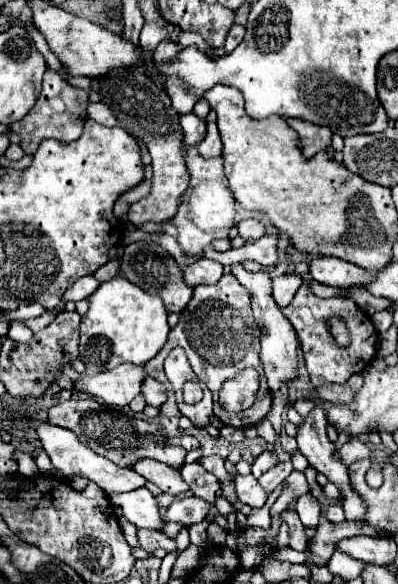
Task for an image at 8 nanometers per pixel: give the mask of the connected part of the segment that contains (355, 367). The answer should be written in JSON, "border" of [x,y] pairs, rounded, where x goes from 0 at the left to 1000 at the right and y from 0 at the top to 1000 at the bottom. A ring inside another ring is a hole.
{"border":[[[761,485],[746,505],[736,509],[731,522],[711,529],[711,539],[731,550],[731,557],[746,567],[746,577],[761,594],[761,611],[766,611],[766,625],[776,635],[776,649],[791,663],[812,656],[867,656],[887,639],[907,639],[947,608],[952,570],[942,567],[927,539],[907,533],[887,512],[872,512],[872,509],[807,512],[776,498],[771,485]],[[832,543],[852,543],[872,557],[872,567],[882,577],[882,587],[872,594],[857,594],[842,587],[832,563],[827,563]]]}

